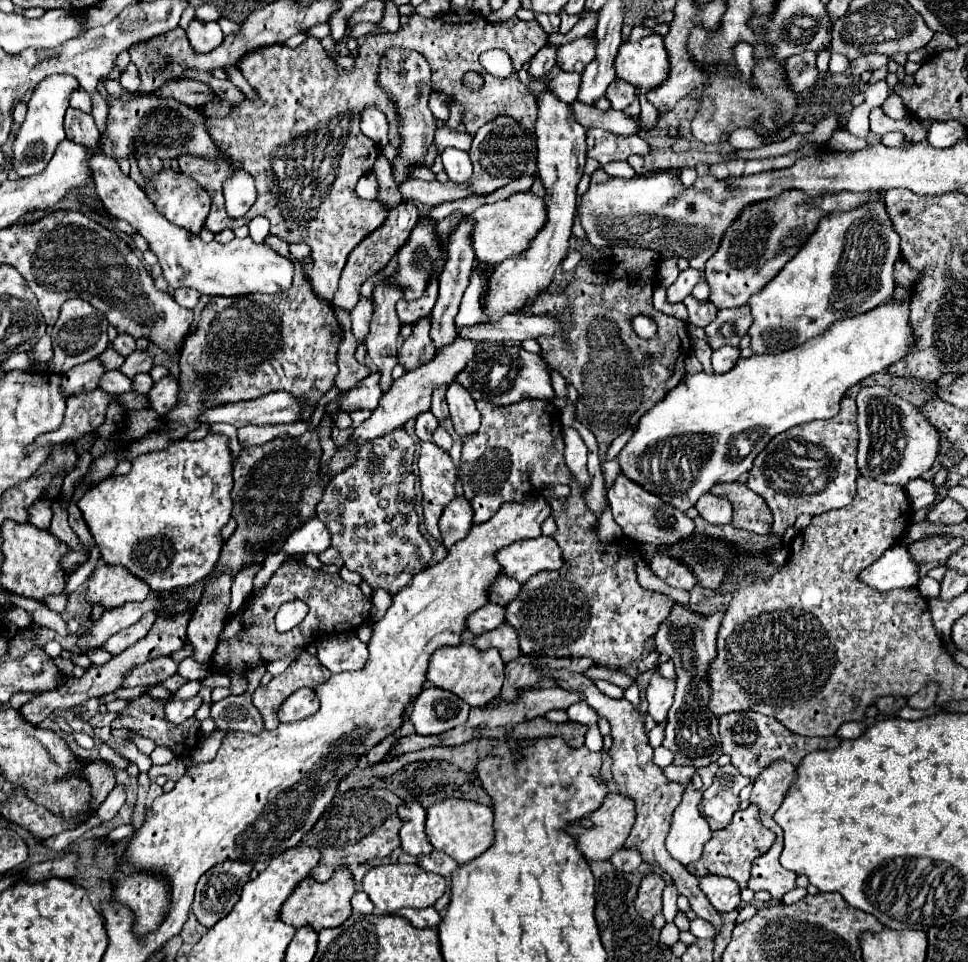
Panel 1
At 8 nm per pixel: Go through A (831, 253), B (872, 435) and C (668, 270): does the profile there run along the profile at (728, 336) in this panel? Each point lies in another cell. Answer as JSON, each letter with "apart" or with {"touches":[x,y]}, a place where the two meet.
{"A":{"touches":[751,318]},"B":"apart","C":"apart"}

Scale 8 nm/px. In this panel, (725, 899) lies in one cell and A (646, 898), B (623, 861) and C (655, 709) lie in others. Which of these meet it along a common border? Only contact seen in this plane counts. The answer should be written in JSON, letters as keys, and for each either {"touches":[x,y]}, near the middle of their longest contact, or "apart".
{"A":"apart","B":"apart","C":"apart"}

